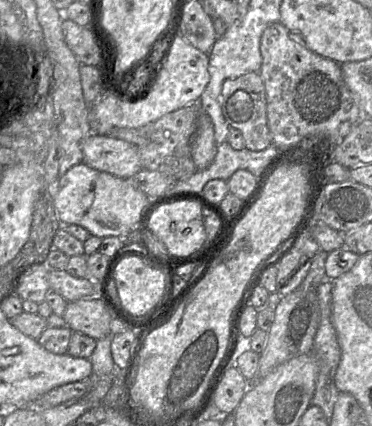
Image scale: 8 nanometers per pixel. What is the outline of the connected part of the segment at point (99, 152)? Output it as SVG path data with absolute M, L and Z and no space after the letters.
M91 133L84 140L83 162L123 179L131 178L142 169L137 146L97 133Z

